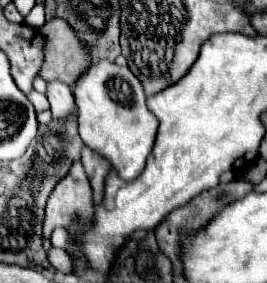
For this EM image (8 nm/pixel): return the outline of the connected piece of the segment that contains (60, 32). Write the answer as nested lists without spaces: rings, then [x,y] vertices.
[[[62,18],[48,20],[40,34],[46,38],[46,62],[40,70],[40,76],[46,82],[64,82],[72,86],[80,72],[90,66],[90,48],[82,42],[76,30]]]

